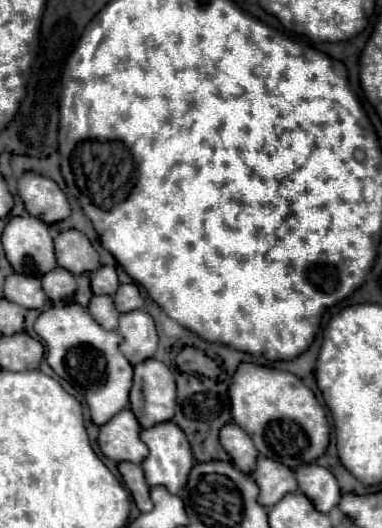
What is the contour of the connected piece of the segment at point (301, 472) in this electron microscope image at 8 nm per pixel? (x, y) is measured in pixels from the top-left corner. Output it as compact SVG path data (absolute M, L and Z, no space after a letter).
M304 464L296 468L296 480L300 490L320 512L330 512L340 502L340 488L330 470L318 464Z

